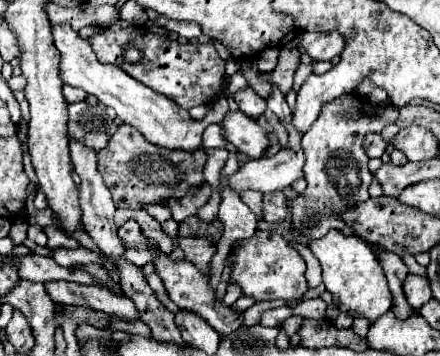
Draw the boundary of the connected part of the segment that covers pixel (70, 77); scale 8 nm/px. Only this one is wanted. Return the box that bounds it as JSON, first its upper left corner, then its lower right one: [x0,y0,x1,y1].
[51,24,229,152]

